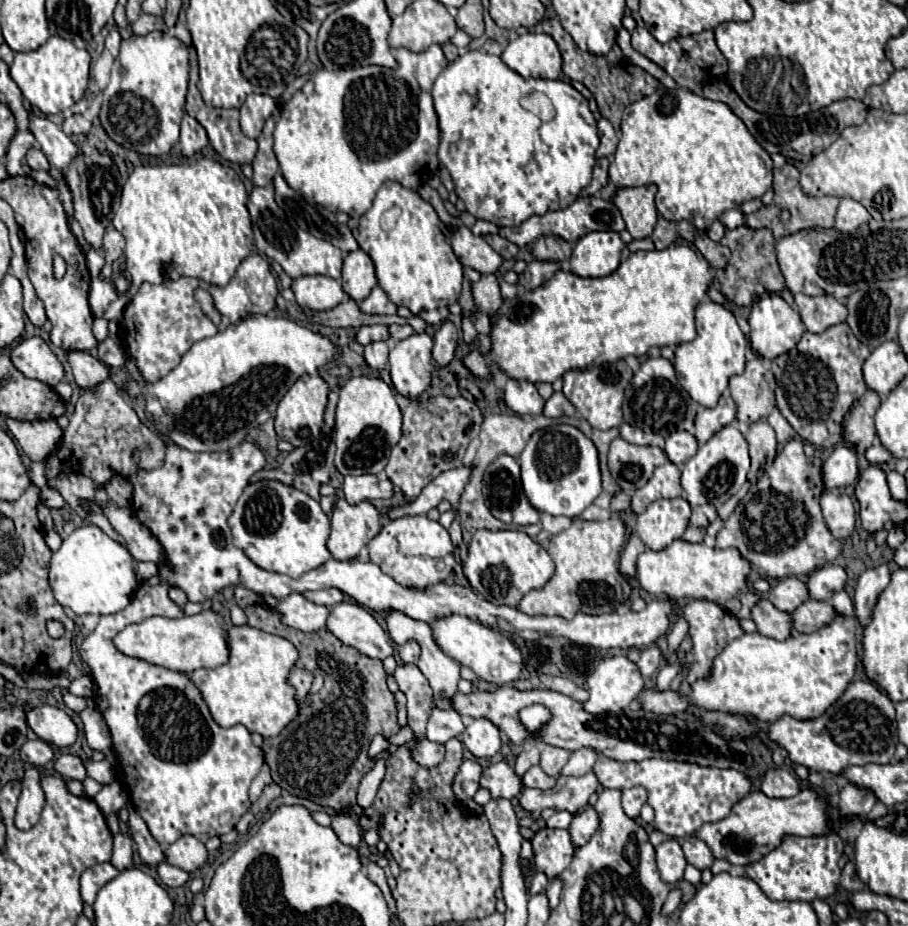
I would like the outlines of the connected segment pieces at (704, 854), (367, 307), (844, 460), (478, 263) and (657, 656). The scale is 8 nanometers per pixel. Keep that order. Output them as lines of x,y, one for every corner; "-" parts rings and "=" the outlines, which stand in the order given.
687,837
683,841
683,853
685,853
687,863
697,867
699,871
709,869
711,863
713,863
713,855
711,855
709,847
701,839
697,839
697,837
=
379,285
373,287
371,295
369,295
367,299
363,299
363,301
359,303
359,307
361,307
361,311
365,311
365,313
387,313
387,315
397,313
397,305
387,297
387,293
385,293
=
837,445
833,453
827,457
827,461
823,463
825,487
843,489
843,487
855,485
857,477
859,477
859,469
857,469
855,451
849,449
847,445
=
459,227
451,237
453,251
463,267
471,267
481,275
493,275
501,267
503,259
495,253
483,237
477,237
467,227
=
649,647
649,649
643,649
643,651
641,651
641,657
639,657
639,661
637,661
637,667
639,667
641,675
643,675
645,679
649,679
649,677
661,667
661,663
663,663
661,651
659,651
657,647

